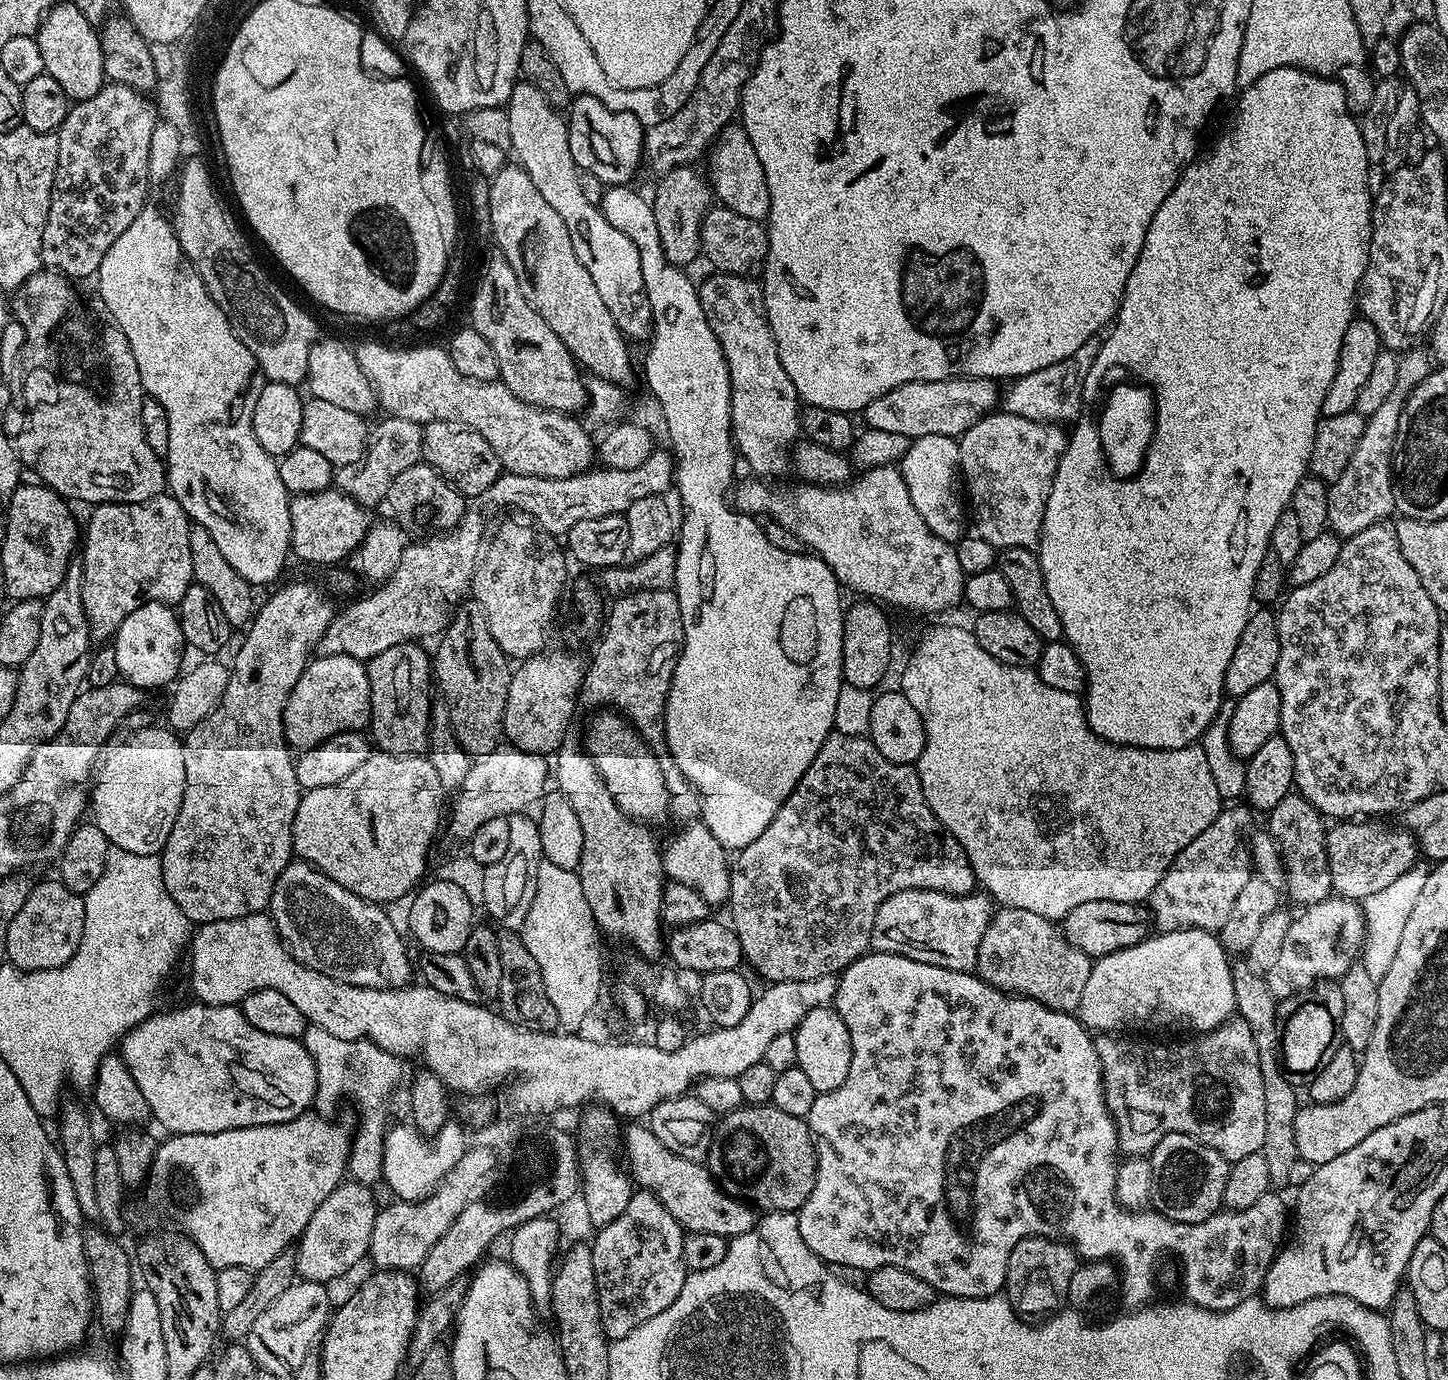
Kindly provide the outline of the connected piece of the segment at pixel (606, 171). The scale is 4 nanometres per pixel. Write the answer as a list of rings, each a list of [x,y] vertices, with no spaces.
[[[580,94],[571,101],[566,119],[570,138],[570,154],[574,154],[574,162],[581,172],[594,174],[594,178],[598,178],[606,186],[628,186],[633,183],[632,179],[635,178],[640,164],[642,168],[642,161],[645,159],[644,134],[646,131],[645,126],[634,114],[610,110],[603,100]]]

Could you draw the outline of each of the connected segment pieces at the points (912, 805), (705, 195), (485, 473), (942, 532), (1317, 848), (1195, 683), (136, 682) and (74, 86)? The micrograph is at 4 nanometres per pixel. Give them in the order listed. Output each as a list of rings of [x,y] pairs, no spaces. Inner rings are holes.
[[[833,730],[822,742],[822,750],[810,762],[806,774],[794,786],[794,790],[782,802],[778,814],[750,842],[750,846],[739,849],[731,861],[732,877],[730,878],[730,894],[728,895],[727,907],[732,908],[731,927],[736,933],[738,942],[744,951],[744,960],[758,975],[768,984],[778,982],[810,982],[814,978],[823,976],[836,976],[849,968],[859,956],[865,955],[869,951],[872,942],[872,931],[874,930],[874,914],[878,914],[878,906],[886,902],[886,898],[894,898],[894,894],[902,894],[902,890],[934,890],[935,892],[945,892],[951,896],[968,896],[977,891],[978,881],[976,872],[972,869],[972,863],[966,858],[966,850],[954,837],[942,834],[940,823],[936,820],[934,810],[926,802],[926,794],[922,794],[922,782],[920,775],[916,773],[915,767],[911,764],[895,764],[882,754],[872,744],[872,741],[861,736],[851,736]]]
[[[695,167],[674,168],[659,177],[656,193],[651,193],[654,222],[658,225],[658,238],[662,238],[662,250],[674,266],[692,264],[701,259],[700,228],[704,225],[704,215],[713,207],[713,188],[703,171],[695,172]]]
[[[430,422],[423,425],[423,429],[423,463],[438,470],[438,474],[442,474],[442,478],[446,478],[465,498],[483,497],[487,488],[494,486],[494,482],[502,475],[498,454],[494,454],[490,442],[486,442],[482,434],[450,422]]]
[[[942,434],[917,436],[913,439],[910,450],[900,461],[898,467],[904,476],[906,490],[910,490],[910,502],[918,506],[918,514],[922,514],[924,525],[938,538],[949,542],[959,541],[966,532],[964,528],[966,504],[962,499],[960,485],[962,473],[960,471],[959,439]],[[960,496],[962,501],[960,501]]]
[[[1290,794],[1274,806],[1267,817],[1266,831],[1274,838],[1284,858],[1284,883],[1288,896],[1299,906],[1317,904],[1329,899],[1332,891],[1332,871],[1328,865],[1328,833],[1325,817],[1306,798]]]
[[[1279,68],[1270,70],[1270,74],[1262,74],[1258,82],[1254,82],[1249,88],[1239,93],[1240,101],[1236,104],[1236,117],[1232,120],[1232,128],[1228,128],[1220,136],[1220,141],[1209,150],[1208,153],[1197,155],[1196,159],[1184,169],[1180,175],[1180,181],[1170,190],[1166,202],[1158,206],[1158,214],[1150,222],[1146,230],[1146,242],[1142,246],[1142,254],[1138,254],[1138,262],[1134,262],[1134,270],[1130,270],[1130,278],[1126,282],[1124,297],[1120,308],[1116,312],[1116,318],[1111,325],[1108,337],[1103,337],[1098,354],[1090,366],[1088,376],[1100,378],[1100,372],[1108,368],[1108,364],[1144,364],[1144,376],[1156,384],[1156,392],[1160,392],[1160,432],[1156,432],[1156,444],[1152,444],[1152,456],[1148,456],[1148,472],[1136,480],[1136,484],[1112,484],[1108,480],[1108,472],[1104,472],[1104,460],[1100,460],[1100,448],[1096,448],[1096,436],[1092,436],[1092,428],[1081,419],[1075,425],[1076,429],[1068,436],[1068,448],[1062,454],[1058,462],[1058,470],[1054,474],[1054,482],[1050,490],[1050,498],[1046,502],[1046,514],[1040,531],[1038,555],[1042,566],[1042,578],[1046,586],[1046,594],[1050,594],[1050,602],[1054,602],[1054,610],[1058,610],[1058,618],[1062,618],[1063,639],[1071,644],[1076,651],[1076,656],[1084,664],[1086,677],[1086,703],[1084,714],[1088,717],[1088,725],[1095,736],[1101,736],[1112,744],[1125,744],[1131,748],[1149,748],[1150,750],[1178,750],[1197,743],[1204,731],[1212,725],[1212,719],[1218,714],[1220,705],[1225,703],[1224,675],[1226,666],[1230,666],[1230,658],[1234,658],[1234,646],[1238,646],[1238,638],[1242,638],[1242,630],[1246,626],[1248,617],[1254,608],[1254,584],[1255,575],[1262,564],[1272,542],[1274,526],[1278,524],[1278,518],[1289,511],[1294,490],[1298,490],[1301,480],[1309,475],[1310,454],[1314,450],[1314,434],[1316,427],[1322,419],[1322,398],[1326,398],[1326,390],[1330,390],[1330,382],[1334,382],[1334,374],[1338,370],[1338,354],[1342,350],[1342,337],[1346,335],[1346,326],[1354,319],[1354,313],[1358,308],[1358,293],[1360,280],[1364,277],[1364,271],[1368,265],[1368,247],[1372,237],[1372,202],[1373,189],[1368,189],[1368,171],[1370,165],[1366,146],[1362,142],[1360,133],[1360,121],[1352,115],[1346,106],[1346,94],[1342,90],[1339,79],[1327,76],[1318,76],[1314,72],[1306,72],[1302,68]]]
[[[169,605],[138,606],[138,610],[120,624],[114,637],[114,647],[120,676],[138,689],[167,689],[181,675],[180,655],[186,652],[186,645],[180,629],[180,617]]]
[[[57,2],[36,31],[38,50],[42,50],[42,62],[45,73],[62,86],[69,101],[75,102],[94,98],[98,90],[106,83],[104,63],[102,62],[102,46],[97,25],[86,22],[82,10],[70,2]]]

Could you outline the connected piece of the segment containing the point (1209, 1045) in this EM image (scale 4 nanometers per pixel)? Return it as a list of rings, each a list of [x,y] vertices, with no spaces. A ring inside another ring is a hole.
[[[1239,1018],[1227,1020],[1225,1024],[1219,1024],[1214,1031],[1197,1035],[1193,1044],[1184,1044],[1177,1052],[1159,1052],[1156,1048],[1152,1048],[1147,1052],[1138,1041],[1127,1040],[1126,1037],[1127,1035],[1124,1034],[1117,1036],[1100,1034],[1095,1037],[1098,1058],[1100,1059],[1100,1069],[1104,1079],[1104,1101],[1108,1107],[1108,1113],[1116,1121],[1116,1133],[1120,1143],[1120,1152],[1125,1157],[1147,1157],[1154,1150],[1154,1146],[1158,1146],[1158,1142],[1162,1142],[1162,1138],[1166,1138],[1166,1134],[1174,1134],[1175,1132],[1192,1136],[1198,1142],[1218,1150],[1218,1154],[1222,1154],[1222,1158],[1226,1158],[1229,1162],[1238,1158],[1246,1158],[1246,1154],[1263,1152],[1264,1143],[1266,1142],[1266,1090],[1262,1082],[1262,1066],[1258,1066],[1258,1050],[1254,1046],[1254,1034],[1250,1034],[1250,1026],[1246,1026],[1244,1020]]]

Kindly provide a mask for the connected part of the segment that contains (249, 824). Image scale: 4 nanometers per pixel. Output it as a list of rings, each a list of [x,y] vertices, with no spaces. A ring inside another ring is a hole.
[[[296,580],[278,589],[261,608],[259,605],[255,609],[236,652],[236,661],[231,661],[222,702],[183,737],[186,786],[178,818],[174,818],[174,830],[170,830],[159,858],[162,882],[166,882],[170,898],[178,902],[182,914],[193,925],[264,912],[278,874],[293,859],[292,827],[302,789],[296,777],[293,749],[284,737],[284,711],[316,643],[332,621],[334,607],[325,592],[314,584]]]

